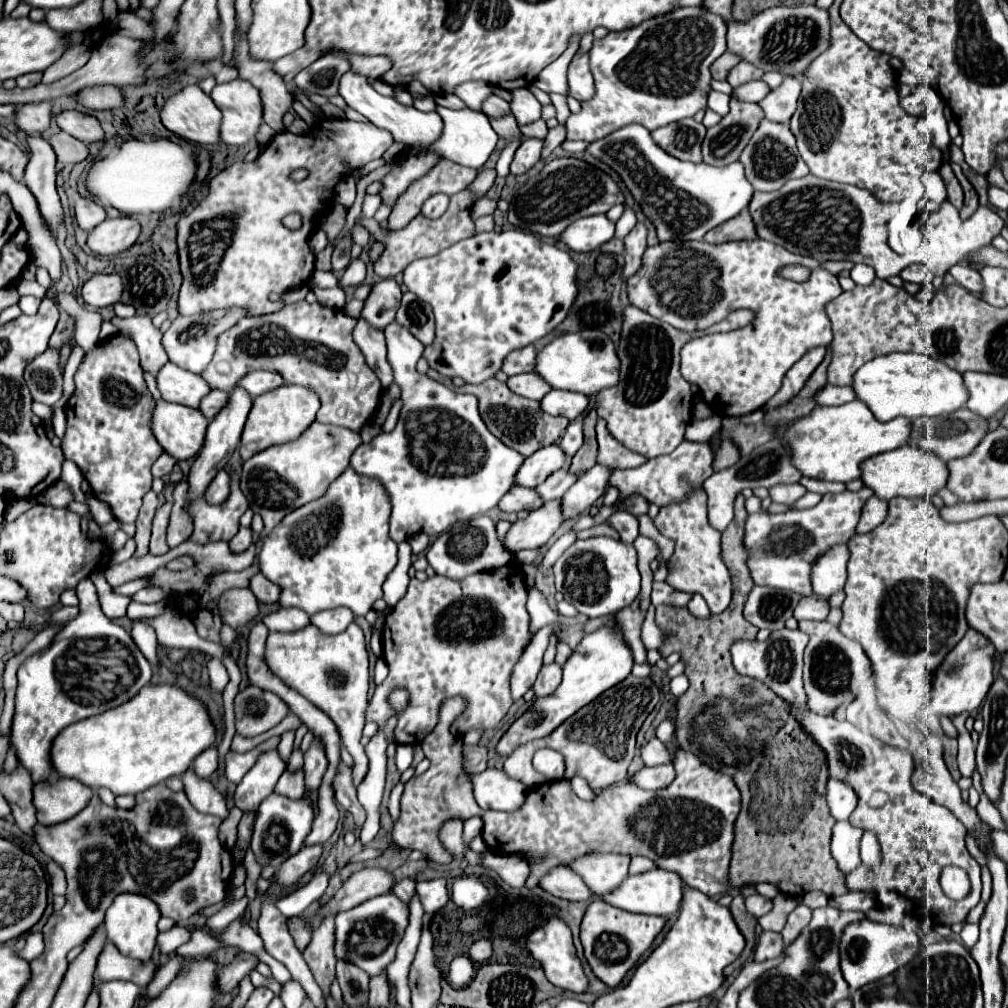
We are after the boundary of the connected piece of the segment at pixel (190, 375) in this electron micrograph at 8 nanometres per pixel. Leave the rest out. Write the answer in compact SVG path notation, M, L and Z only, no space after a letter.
M167 362L157 374L157 386L163 394L163 400L199 408L201 400L211 392L211 386L201 374L183 370L173 362Z

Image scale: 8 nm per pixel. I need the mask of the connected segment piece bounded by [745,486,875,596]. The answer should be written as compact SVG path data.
M861 488L857 492L825 494L823 500L809 510L787 510L781 514L751 514L745 526L745 546L749 552L747 564L751 578L759 586L791 590L801 596L811 596L811 566L835 544L847 544L857 534L857 524L865 502L875 492Z

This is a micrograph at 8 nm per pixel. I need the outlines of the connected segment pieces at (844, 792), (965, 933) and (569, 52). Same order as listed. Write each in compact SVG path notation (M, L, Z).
M829 780L827 784L827 802L831 808L831 814L837 820L849 820L853 810L859 804L857 792L843 780Z
M967 923L967 926L961 930L961 940L965 948L973 948L979 938L979 924Z
M575 36L571 40L569 48L565 50L565 54L559 60L555 60L553 64L549 64L547 68L543 68L539 72L539 76L535 78L533 86L539 88L539 90L543 90L543 92L547 92L547 94L557 92L557 94L567 96L567 66L571 62L571 58L575 56L577 48L579 48L579 38Z

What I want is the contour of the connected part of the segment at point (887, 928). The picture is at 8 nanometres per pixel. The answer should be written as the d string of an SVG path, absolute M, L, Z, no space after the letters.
M861 920L843 932L841 944L841 970L843 976L851 988L851 992L859 990L861 986L869 982L877 982L889 974L893 974L897 968L911 962L921 952L921 940L915 932L909 932L905 928L897 928L893 924L873 922L873 920Z

